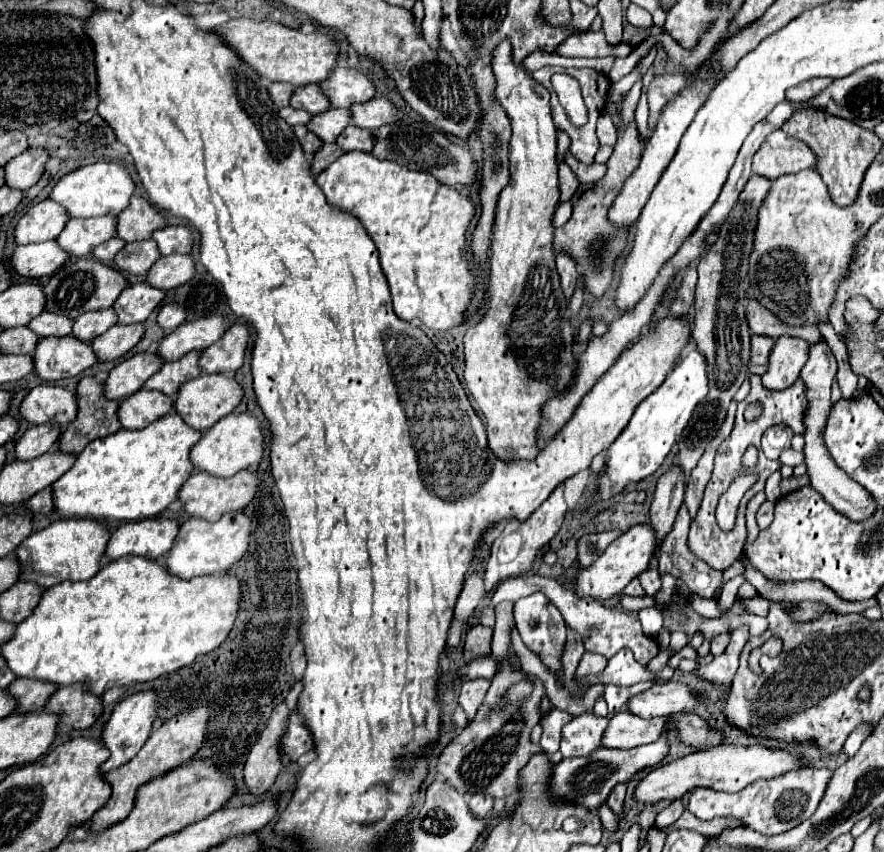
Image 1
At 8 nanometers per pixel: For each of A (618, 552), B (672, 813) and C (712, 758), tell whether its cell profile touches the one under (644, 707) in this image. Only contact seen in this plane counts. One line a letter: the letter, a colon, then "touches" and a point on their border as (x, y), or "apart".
A: apart
B: apart
C: apart

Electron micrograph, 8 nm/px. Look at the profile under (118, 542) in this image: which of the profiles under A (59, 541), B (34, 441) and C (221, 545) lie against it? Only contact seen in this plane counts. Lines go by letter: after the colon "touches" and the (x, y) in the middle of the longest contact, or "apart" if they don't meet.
A: touches (106, 547)
B: apart
C: touches (173, 542)

